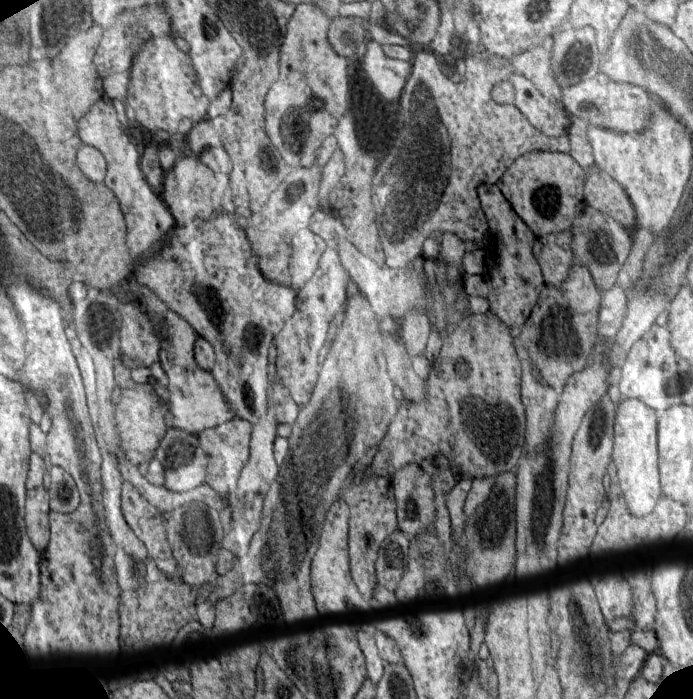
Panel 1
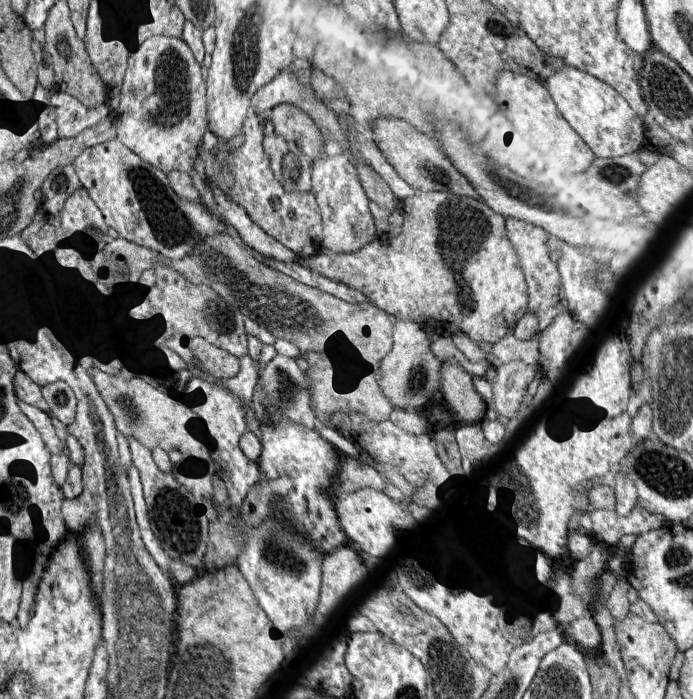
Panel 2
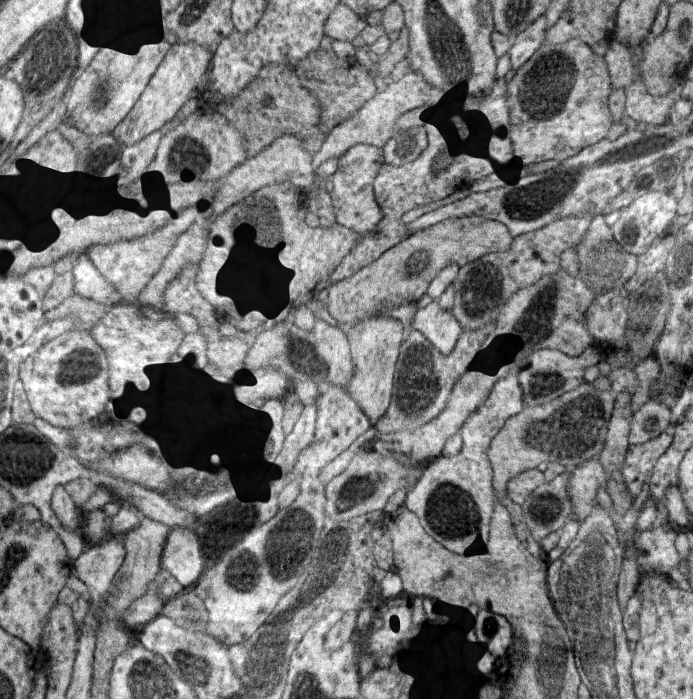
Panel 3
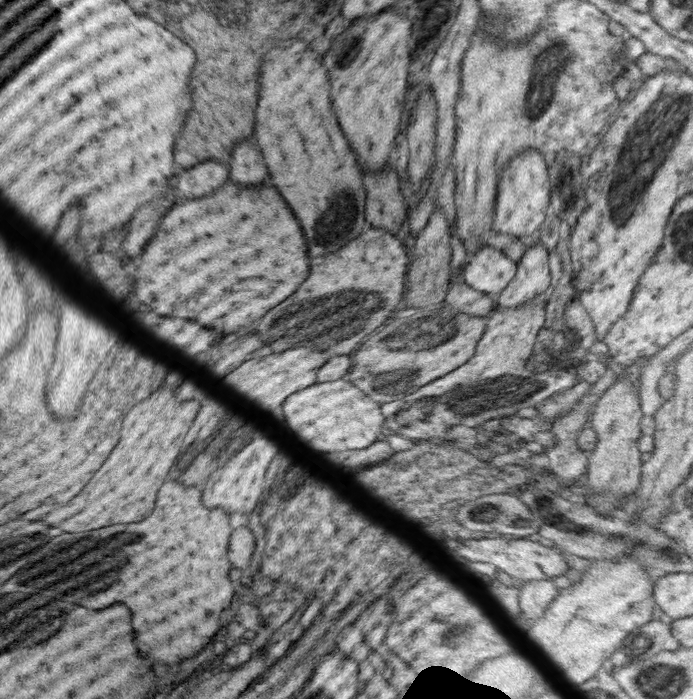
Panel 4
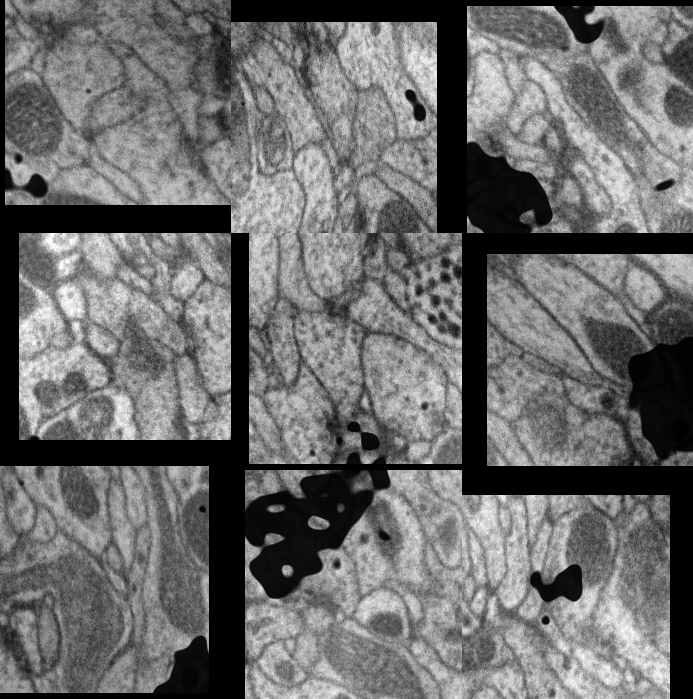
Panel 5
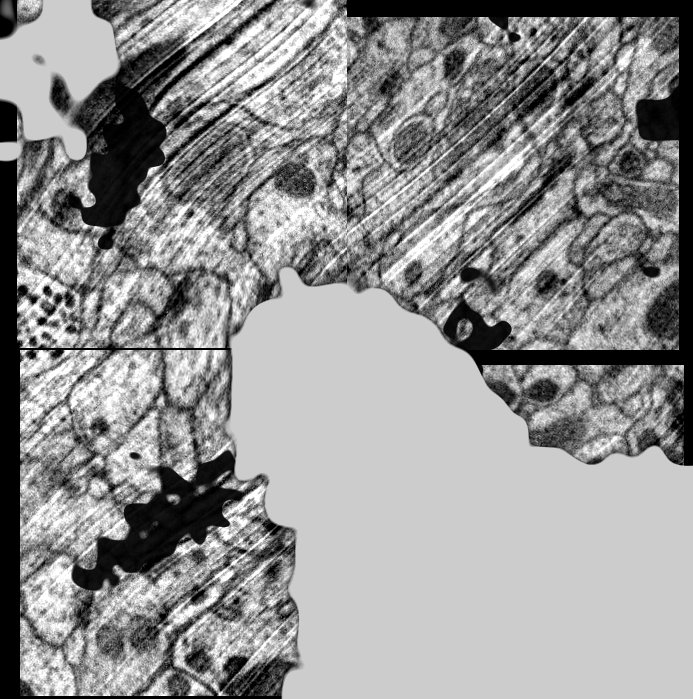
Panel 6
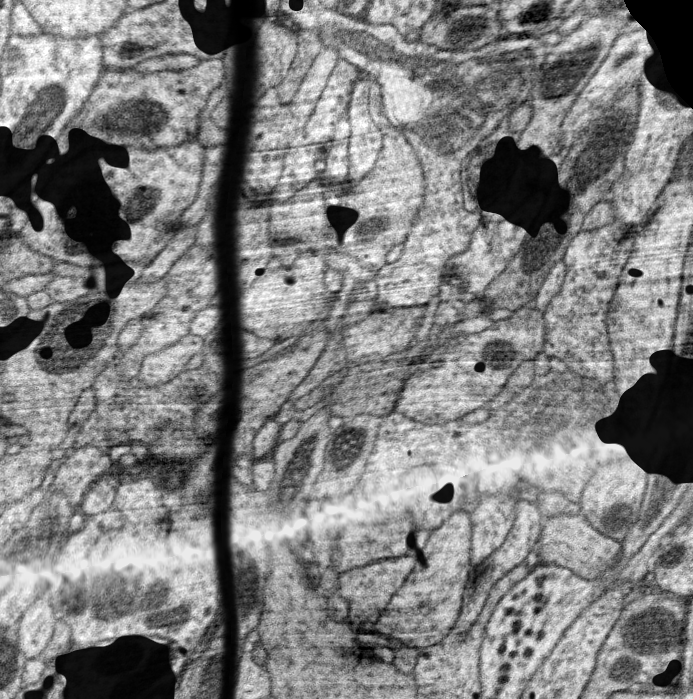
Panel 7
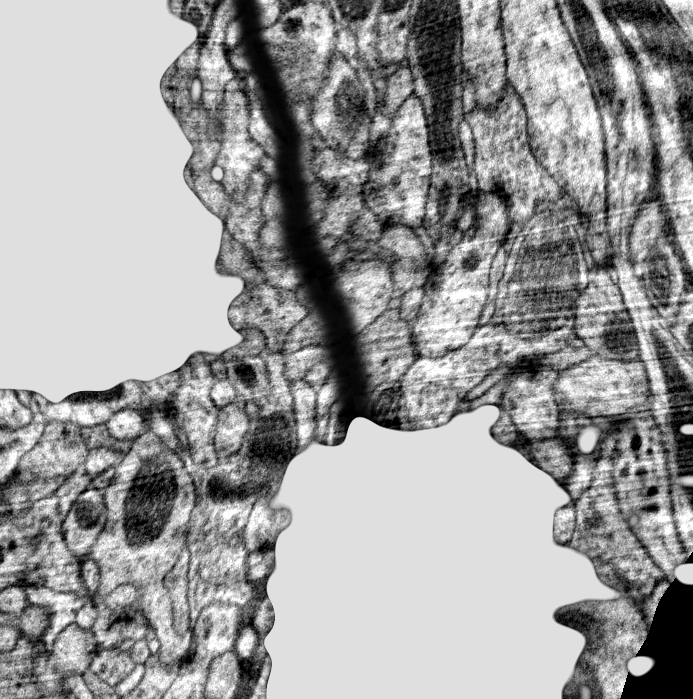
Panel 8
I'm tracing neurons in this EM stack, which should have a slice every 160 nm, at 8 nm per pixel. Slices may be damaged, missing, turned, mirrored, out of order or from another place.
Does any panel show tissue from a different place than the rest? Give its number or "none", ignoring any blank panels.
4

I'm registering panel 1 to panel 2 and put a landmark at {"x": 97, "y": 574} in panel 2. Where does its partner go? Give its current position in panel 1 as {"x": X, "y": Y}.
{"x": 6, "y": 329}

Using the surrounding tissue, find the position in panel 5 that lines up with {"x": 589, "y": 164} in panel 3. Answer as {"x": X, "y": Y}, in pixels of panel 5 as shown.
{"x": 548, "y": 649}

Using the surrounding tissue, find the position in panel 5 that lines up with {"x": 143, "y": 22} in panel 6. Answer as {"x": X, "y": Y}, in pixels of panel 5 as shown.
{"x": 580, "y": 274}

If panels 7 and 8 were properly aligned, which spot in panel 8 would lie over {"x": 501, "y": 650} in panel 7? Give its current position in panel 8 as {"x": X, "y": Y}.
{"x": 635, "y": 504}

